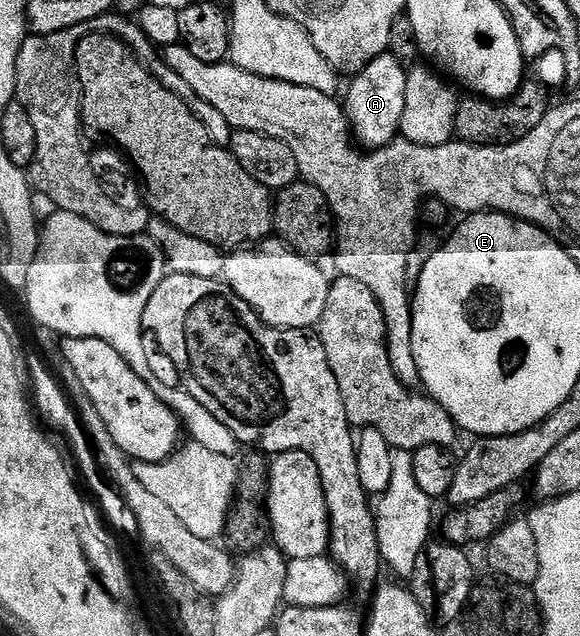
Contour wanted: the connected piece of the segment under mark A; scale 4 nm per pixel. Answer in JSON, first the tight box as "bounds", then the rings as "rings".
{"bounds":[345,54,408,149],"rings":[[[384,54],[369,62],[352,80],[345,99],[347,122],[354,139],[364,149],[384,148],[400,135],[401,114],[405,114],[405,82],[408,69],[397,58]]]}

